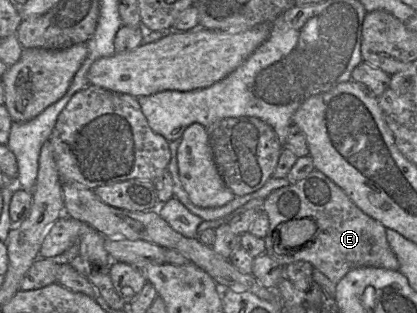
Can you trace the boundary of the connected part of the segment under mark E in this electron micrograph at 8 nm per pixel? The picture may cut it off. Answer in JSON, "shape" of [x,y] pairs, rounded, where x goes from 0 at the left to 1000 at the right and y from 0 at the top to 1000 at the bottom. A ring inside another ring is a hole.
{"shape":[[[753,540],[736,565],[652,613],[635,639],[631,671],[645,700],[635,767],[635,808],[664,840],[691,843],[727,834],[772,869],[803,911],[842,863],[902,853],[957,866],[957,837],[926,754],[926,728],[871,681],[784,562]],[[748,700],[760,738],[748,767],[705,802],[681,799],[674,776],[674,719],[695,703]]]}

